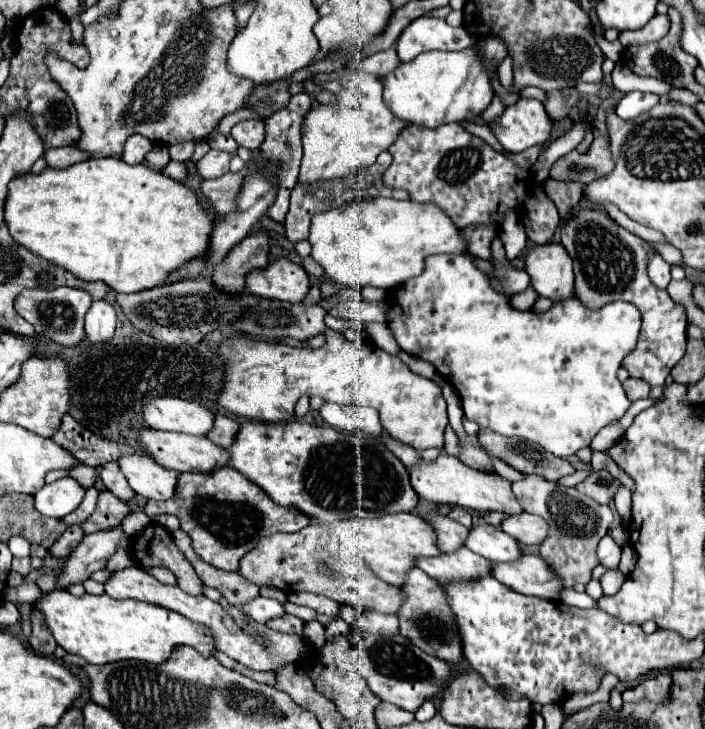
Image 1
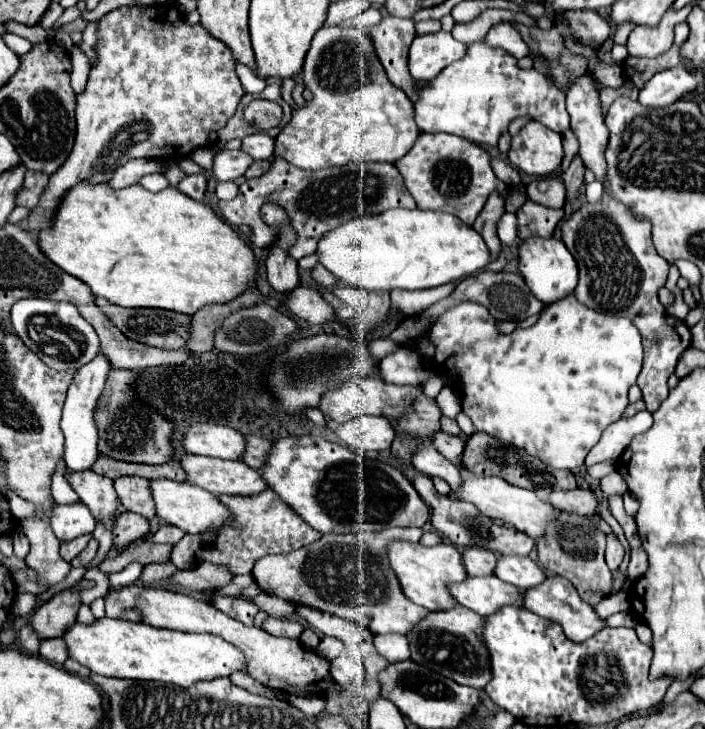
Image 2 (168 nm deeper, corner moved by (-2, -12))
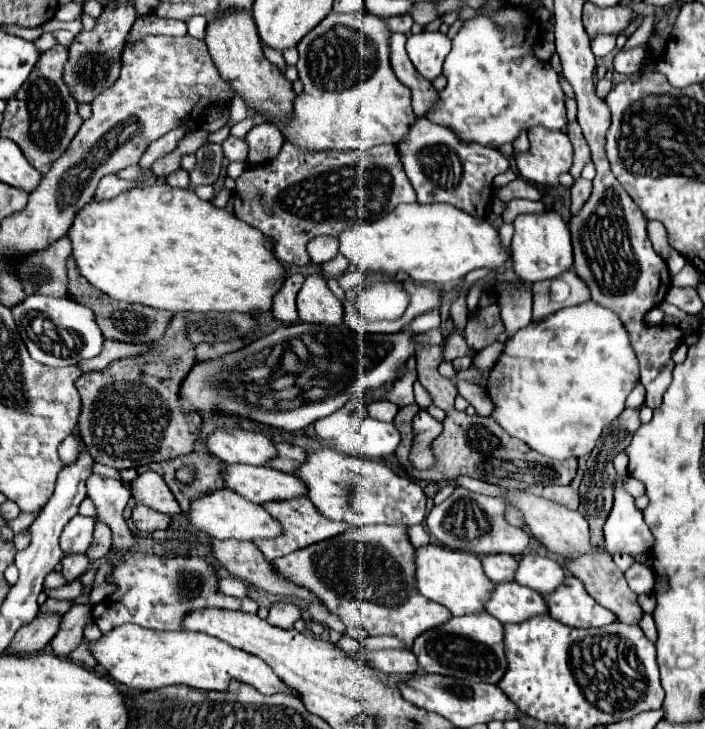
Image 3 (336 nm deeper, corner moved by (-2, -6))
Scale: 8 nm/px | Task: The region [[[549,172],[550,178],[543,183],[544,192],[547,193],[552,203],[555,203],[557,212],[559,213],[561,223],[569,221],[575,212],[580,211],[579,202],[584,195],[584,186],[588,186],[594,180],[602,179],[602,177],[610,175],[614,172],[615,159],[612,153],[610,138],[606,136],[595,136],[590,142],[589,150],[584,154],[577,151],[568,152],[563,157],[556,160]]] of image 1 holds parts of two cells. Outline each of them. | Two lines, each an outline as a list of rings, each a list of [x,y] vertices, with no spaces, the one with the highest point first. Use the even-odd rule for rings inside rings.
[[[607,135],[595,136],[587,152],[583,154],[574,149],[556,160],[552,166],[550,179],[559,183],[581,183],[588,186],[594,180],[614,172],[615,159],[610,138]]]
[[[549,178],[542,186],[547,197],[555,203],[561,223],[569,221],[575,212],[580,211],[579,202],[584,195],[581,183],[559,183]]]

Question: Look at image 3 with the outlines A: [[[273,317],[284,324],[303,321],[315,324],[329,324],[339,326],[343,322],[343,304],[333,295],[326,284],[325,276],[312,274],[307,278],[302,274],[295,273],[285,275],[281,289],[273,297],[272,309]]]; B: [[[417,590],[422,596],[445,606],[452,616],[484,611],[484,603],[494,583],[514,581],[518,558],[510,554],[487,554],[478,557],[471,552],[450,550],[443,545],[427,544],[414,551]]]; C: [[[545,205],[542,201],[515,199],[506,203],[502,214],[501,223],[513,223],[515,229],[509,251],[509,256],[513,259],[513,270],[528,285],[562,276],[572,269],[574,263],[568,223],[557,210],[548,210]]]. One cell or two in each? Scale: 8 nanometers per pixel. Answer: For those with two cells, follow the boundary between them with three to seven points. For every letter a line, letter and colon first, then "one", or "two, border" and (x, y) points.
A: two, border (305, 278), (295, 296), (296, 312), (299, 319)
B: two, border (480, 557), (482, 571), (494, 582)
C: two, border (548, 210), (542, 213), (521, 213), (513, 222)

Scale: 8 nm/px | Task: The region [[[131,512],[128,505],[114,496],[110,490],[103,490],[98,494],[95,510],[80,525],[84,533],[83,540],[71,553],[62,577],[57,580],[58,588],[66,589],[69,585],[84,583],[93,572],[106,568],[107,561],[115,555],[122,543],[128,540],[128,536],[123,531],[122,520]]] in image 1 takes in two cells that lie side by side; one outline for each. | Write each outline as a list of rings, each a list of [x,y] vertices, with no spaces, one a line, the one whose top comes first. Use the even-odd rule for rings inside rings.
[[[103,490],[98,494],[95,510],[81,523],[80,528],[84,535],[115,528],[115,525],[122,525],[122,520],[131,512],[124,501],[114,496],[110,490]]]
[[[122,525],[84,535],[82,542],[71,553],[62,577],[57,580],[57,587],[66,589],[69,585],[84,583],[93,572],[106,568],[107,561],[126,540],[128,536]]]

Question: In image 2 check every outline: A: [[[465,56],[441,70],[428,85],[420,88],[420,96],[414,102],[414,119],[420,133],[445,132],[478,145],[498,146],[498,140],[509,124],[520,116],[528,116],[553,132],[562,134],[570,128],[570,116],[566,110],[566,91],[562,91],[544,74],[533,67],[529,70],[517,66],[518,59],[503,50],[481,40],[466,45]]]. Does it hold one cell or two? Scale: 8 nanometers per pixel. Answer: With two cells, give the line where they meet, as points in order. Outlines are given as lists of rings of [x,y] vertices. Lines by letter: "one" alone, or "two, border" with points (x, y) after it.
A: one

